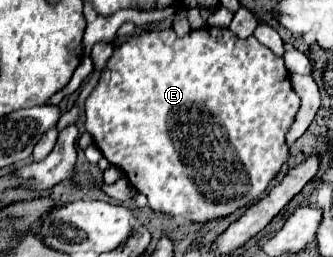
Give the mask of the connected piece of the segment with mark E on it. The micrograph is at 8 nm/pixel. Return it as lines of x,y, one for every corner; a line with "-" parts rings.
217,26
191,30
185,36
177,36
175,30
153,30
153,32
135,34
113,50
113,56
107,60
107,66
101,72
97,86
85,100
85,130
93,136
93,144
101,150
101,154
109,160
109,164
121,168
127,174
133,188
147,196
149,206
155,212
185,216
187,220
193,222
207,222
213,218
233,214
235,210
249,206
261,198
267,184
275,178
281,164
289,156
289,148
285,144
285,132
291,126
295,110
299,110
299,96
291,88
289,72
283,64
283,58
275,56
269,48
259,44
255,36
237,38
229,28
217,28

